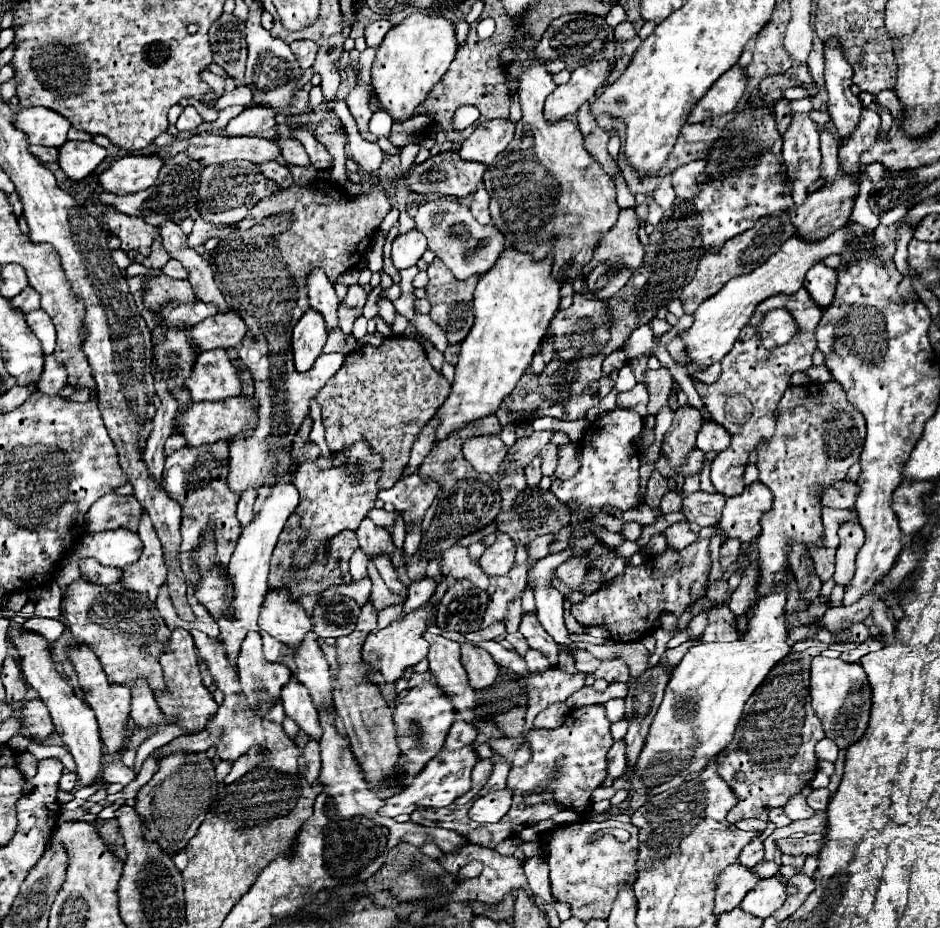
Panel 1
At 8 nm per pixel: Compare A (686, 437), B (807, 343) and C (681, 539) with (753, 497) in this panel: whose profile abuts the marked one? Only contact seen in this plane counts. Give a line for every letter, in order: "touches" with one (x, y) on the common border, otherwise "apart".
A: apart
B: touches (737, 494)
C: apart

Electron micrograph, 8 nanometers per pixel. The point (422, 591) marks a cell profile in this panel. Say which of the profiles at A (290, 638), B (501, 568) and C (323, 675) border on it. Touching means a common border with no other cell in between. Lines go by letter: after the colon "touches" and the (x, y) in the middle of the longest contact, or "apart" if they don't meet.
A: apart
B: apart
C: apart

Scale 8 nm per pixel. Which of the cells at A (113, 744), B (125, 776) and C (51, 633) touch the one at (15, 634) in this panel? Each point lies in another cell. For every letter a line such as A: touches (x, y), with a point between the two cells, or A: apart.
A: touches (95, 719)
B: touches (101, 769)
C: touches (37, 633)

